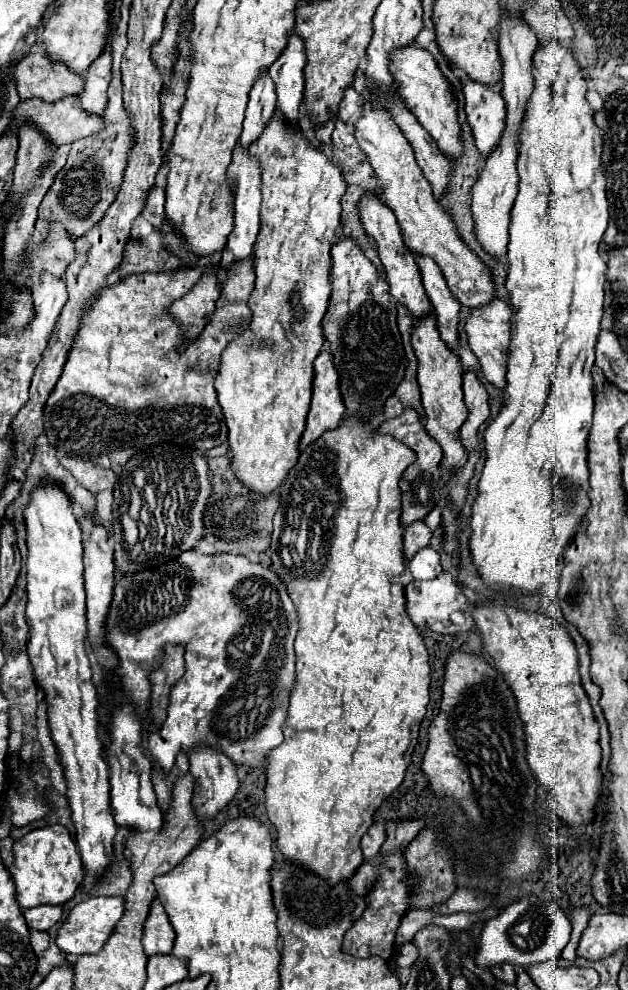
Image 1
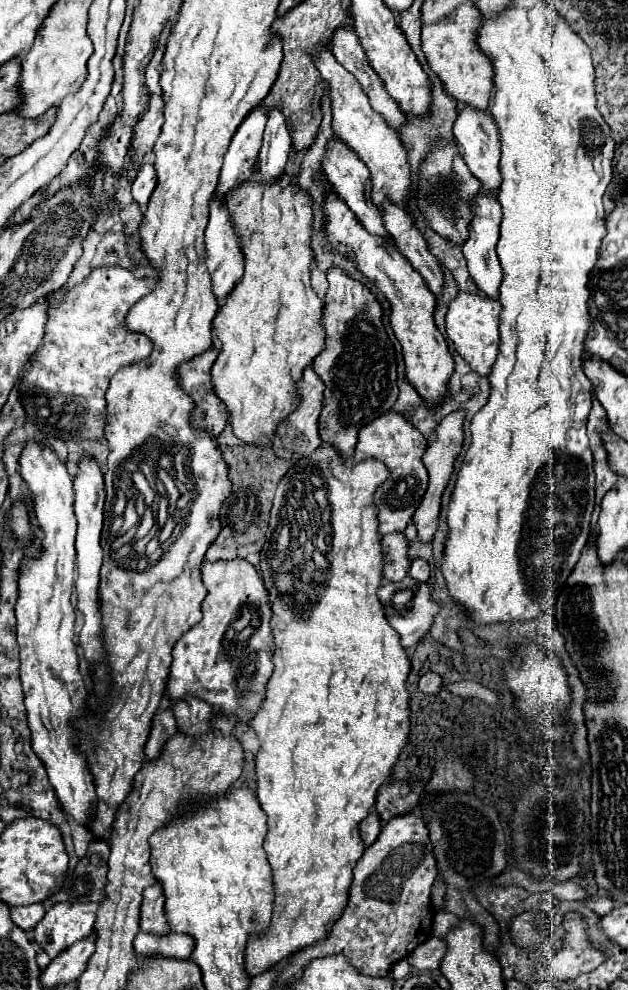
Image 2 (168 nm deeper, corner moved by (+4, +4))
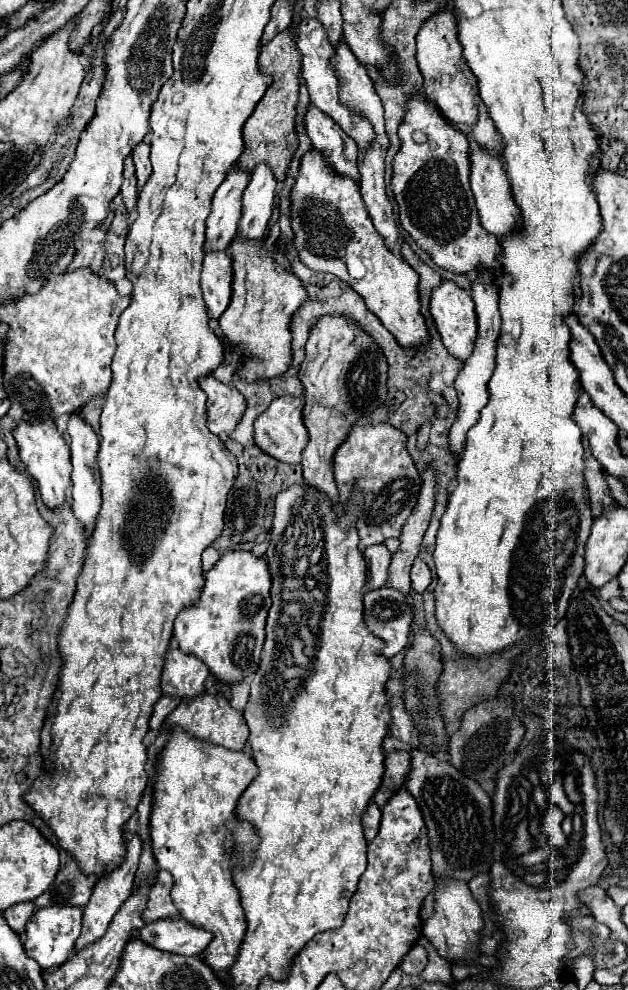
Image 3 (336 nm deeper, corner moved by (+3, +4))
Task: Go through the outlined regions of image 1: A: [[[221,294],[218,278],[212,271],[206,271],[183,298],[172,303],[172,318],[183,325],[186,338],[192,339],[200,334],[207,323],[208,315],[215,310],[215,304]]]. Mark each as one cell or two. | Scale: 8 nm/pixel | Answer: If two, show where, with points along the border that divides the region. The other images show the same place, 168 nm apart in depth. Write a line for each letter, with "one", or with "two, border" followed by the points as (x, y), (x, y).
A: one

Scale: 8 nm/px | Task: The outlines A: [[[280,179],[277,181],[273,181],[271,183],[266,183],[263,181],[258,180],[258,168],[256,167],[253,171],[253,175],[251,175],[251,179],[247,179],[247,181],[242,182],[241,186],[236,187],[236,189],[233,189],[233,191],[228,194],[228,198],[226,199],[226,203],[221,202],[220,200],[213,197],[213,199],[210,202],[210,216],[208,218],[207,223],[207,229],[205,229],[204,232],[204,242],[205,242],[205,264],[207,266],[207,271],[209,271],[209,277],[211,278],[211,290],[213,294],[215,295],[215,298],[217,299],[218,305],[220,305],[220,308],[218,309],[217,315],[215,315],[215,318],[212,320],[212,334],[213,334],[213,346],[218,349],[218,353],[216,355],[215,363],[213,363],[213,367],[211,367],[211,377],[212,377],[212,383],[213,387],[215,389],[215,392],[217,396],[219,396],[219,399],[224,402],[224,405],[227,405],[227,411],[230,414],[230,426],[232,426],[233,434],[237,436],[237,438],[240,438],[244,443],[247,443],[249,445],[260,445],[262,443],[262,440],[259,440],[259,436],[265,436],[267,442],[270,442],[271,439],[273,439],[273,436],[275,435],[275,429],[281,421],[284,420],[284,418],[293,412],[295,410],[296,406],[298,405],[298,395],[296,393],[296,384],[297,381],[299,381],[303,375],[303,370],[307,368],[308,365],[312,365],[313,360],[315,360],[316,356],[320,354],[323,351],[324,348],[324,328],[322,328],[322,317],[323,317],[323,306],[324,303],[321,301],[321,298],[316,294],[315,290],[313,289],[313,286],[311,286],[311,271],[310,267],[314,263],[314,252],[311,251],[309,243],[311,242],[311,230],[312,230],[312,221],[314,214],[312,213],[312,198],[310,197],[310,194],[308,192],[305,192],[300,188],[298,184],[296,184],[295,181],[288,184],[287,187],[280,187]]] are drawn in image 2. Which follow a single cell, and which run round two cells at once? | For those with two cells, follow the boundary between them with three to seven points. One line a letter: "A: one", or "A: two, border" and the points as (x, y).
A: two, border (226, 203), (232, 228), (238, 236), (243, 257), (243, 271), (225, 296), (221, 305)

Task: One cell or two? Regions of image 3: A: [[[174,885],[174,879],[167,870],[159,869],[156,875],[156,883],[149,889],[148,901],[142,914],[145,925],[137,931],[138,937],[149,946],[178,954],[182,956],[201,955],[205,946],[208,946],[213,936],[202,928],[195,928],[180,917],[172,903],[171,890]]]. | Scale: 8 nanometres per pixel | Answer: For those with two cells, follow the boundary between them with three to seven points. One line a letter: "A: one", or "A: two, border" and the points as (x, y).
A: two, border (179, 917), (160, 919), (145, 924)

